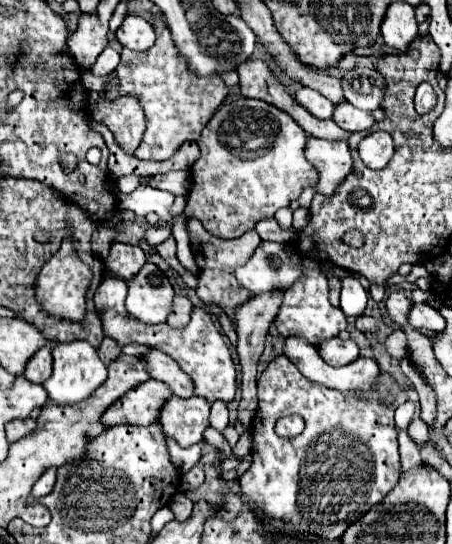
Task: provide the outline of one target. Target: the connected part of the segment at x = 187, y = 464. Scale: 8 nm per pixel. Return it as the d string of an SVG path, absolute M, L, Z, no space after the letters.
M167 437L165 441L167 441L167 449L169 449L169 455L171 455L171 461L181 473L187 473L193 465L199 463L199 459L201 459L201 447L199 445L181 447L181 445L175 445L171 441L171 437Z

